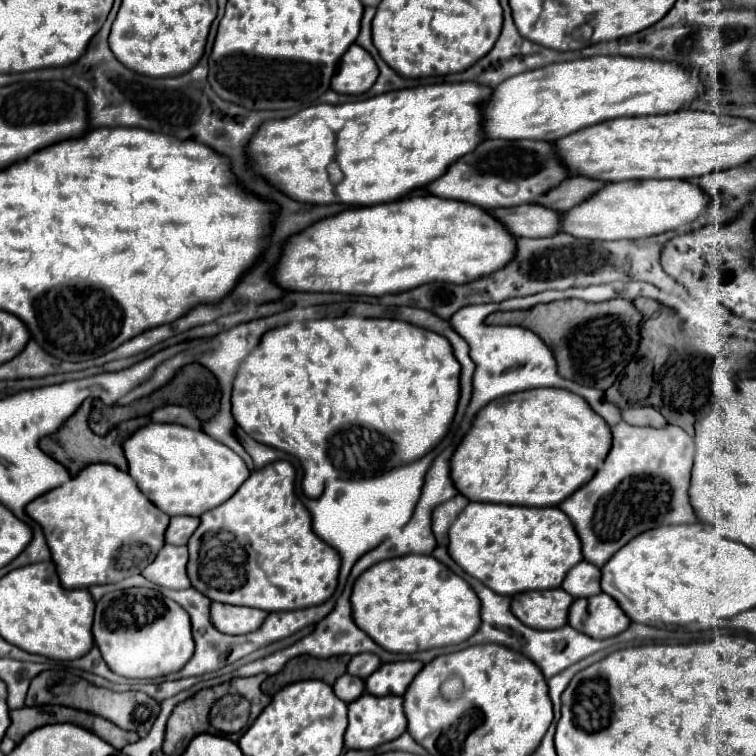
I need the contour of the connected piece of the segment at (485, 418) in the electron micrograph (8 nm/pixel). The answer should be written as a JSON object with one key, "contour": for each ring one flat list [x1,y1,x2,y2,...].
{"contour":[[529,389,529,391,515,393,515,395,507,395,503,399,495,399,487,407,483,407,483,411,477,413,471,431,465,435,463,443,457,447,457,451,451,457,451,479,457,487,457,491,461,495,465,495,469,501,527,505,527,507,553,507,553,505,559,505,563,499,567,499,579,487,583,487,585,483,589,483,593,479,593,475,597,473,597,469,601,467,601,463,605,461,605,457,611,449,611,441,613,441,613,435,611,435,611,427,607,425,607,421,603,417,599,417,595,411,591,411,589,403,585,399,581,399,579,395,575,395,567,389]]}

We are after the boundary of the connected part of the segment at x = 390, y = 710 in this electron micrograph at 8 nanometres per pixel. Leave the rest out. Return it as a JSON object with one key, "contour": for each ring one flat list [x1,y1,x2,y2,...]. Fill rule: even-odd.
{"contour":[[363,693,355,703,349,703,349,727,345,731,347,749,373,749,377,745,401,737,405,731,407,731,407,719,403,713,403,697,397,695,375,697]]}

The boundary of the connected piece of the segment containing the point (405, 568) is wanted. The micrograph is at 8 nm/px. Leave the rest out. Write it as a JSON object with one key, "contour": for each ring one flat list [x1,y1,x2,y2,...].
{"contour":[[433,555,385,559,369,567,355,583,353,615,375,643,391,653,417,653,467,641,481,623,481,603,473,587]]}

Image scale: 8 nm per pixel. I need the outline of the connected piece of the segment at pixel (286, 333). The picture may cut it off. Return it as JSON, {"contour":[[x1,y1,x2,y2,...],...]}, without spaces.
{"contour":[[335,317,335,319,319,319,309,321,309,323,289,323,285,327,277,327,267,331,263,335,259,347,251,351,251,355,239,365,235,383,233,383,233,417,237,425,247,431,255,441,267,443,269,447,281,449,285,453,295,455,303,469,303,493,311,499,319,497,323,493,325,481,331,477,339,479,367,479,367,477,379,477,393,467,399,467,403,463,413,463,415,459,421,459,429,451,433,451,439,441,445,437,449,431,449,425,453,421,453,415,457,411,457,401,459,401,459,375,461,375,461,365,455,359,453,353,437,353,437,333,415,327,411,323,399,321,399,319,365,319,365,317]]}

